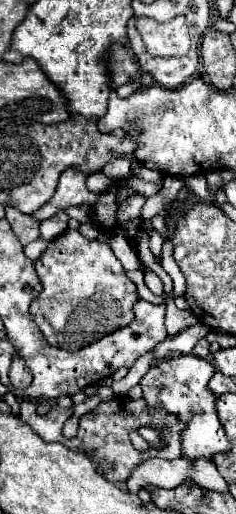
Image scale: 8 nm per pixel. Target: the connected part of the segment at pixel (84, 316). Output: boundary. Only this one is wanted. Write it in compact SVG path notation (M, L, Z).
M66 229L62 235L48 241L42 257L34 261L34 269L40 277L42 291L34 299L30 313L36 317L52 347L78 351L132 323L137 287L124 275L124 267L108 243L90 241L78 231Z

